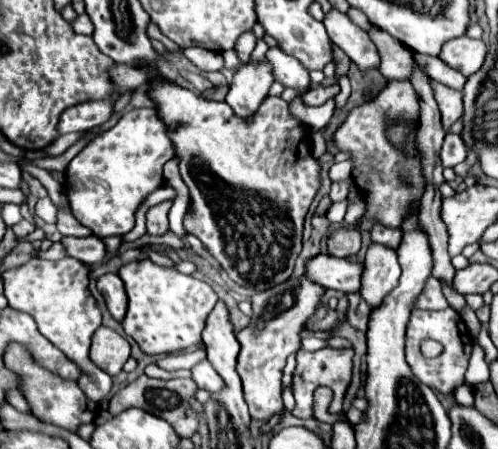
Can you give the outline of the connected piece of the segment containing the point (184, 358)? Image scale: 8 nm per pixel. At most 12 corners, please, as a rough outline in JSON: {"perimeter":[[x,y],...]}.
{"perimeter":[[204,349],[162,357],[166,371],[192,369],[206,357]]}

